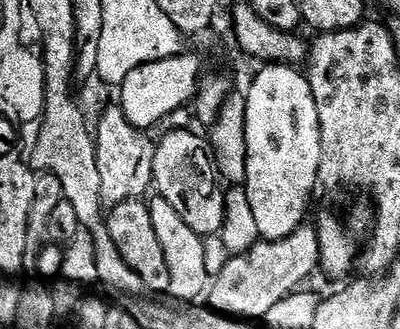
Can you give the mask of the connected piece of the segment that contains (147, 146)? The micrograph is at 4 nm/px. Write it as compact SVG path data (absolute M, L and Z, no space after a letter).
M111 105L106 108L100 123L94 127L94 142L96 145L96 172L102 177L102 197L105 204L115 205L127 199L139 199L147 196L149 189L153 186L152 174L154 173L154 153L156 143L151 139L151 134L145 133L141 128L136 127L124 115L124 110L118 105Z

